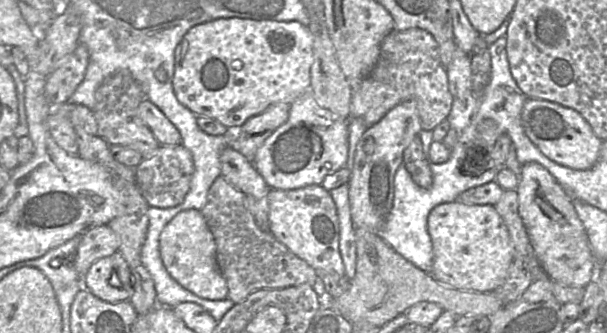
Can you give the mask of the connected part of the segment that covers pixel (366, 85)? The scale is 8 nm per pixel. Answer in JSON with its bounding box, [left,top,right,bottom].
[350,28,453,131]

